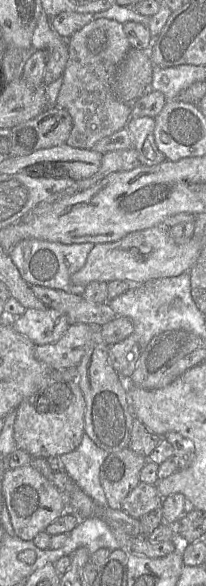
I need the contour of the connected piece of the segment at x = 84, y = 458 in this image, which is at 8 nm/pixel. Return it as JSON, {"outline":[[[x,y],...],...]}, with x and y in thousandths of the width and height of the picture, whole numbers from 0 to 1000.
{"outline":[[[408,741],[388,759],[359,770],[286,780],[369,828],[500,867],[529,862],[485,823],[485,800],[524,776],[515,768],[476,763]]]}

